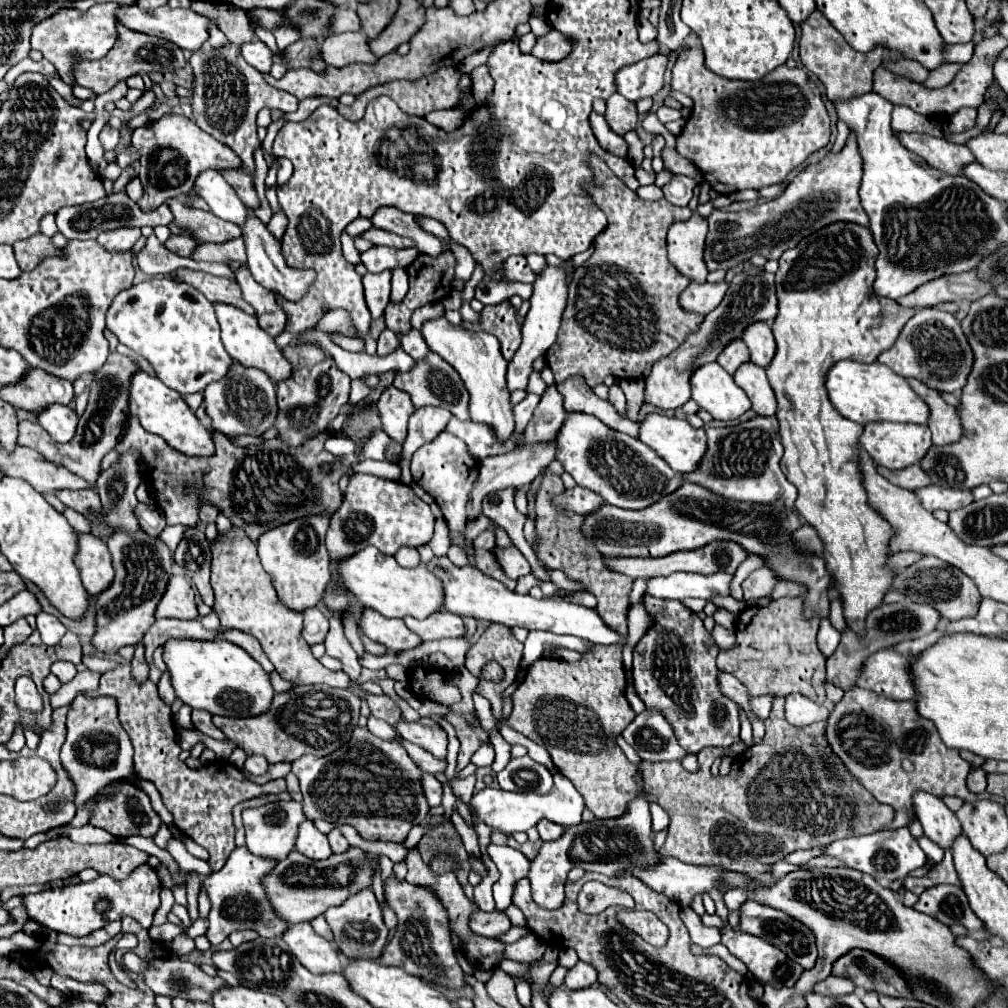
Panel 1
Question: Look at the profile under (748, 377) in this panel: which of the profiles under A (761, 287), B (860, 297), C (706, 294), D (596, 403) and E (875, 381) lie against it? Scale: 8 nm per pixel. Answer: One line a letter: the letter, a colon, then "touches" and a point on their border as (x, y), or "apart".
A: apart
B: touches (772, 390)
C: apart
D: apart
E: apart

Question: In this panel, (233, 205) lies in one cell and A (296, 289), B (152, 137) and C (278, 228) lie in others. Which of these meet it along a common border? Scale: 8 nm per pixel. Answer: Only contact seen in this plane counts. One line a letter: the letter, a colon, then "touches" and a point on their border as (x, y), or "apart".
A: touches (247, 217)
B: touches (204, 172)
C: apart

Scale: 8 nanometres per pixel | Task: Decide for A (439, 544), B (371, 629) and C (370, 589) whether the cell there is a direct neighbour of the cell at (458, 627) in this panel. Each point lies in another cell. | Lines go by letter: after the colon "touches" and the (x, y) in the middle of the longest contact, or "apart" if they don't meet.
A: apart
B: touches (411, 630)
C: touches (425, 618)

